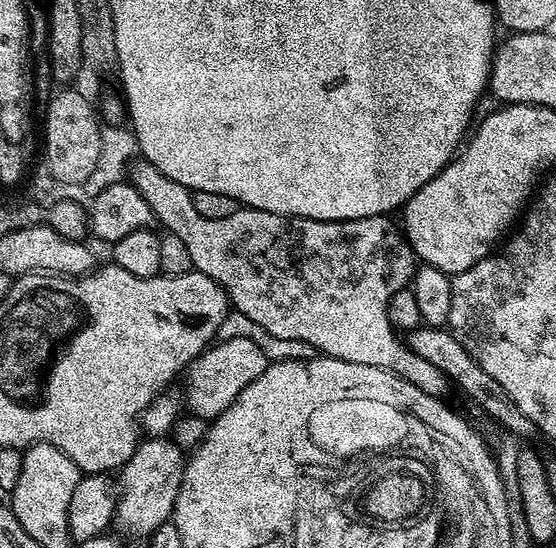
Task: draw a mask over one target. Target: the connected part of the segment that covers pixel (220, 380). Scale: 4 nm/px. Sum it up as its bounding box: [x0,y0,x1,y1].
[184,337,270,419]

